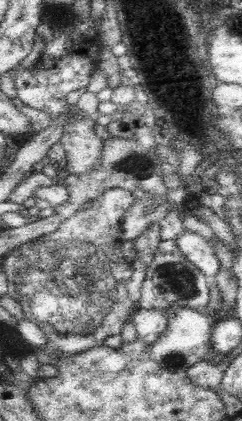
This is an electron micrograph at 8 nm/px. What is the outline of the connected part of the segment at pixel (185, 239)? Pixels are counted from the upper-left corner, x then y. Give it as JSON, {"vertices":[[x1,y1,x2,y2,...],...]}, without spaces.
{"vertices":[[186,229,173,240,177,242,183,255,187,256,187,259,191,260,205,276,217,276,219,274,219,258,215,256,215,250,211,248,205,238]]}

